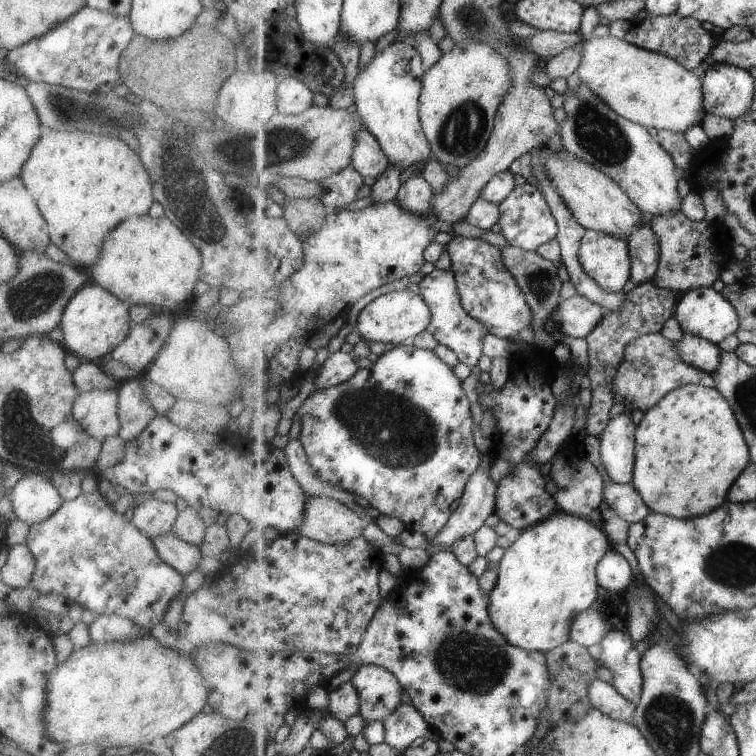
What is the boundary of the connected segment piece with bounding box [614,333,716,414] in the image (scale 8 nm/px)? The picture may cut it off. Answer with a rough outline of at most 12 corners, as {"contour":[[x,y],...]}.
{"contour":[[661,333],[629,344],[614,401],[645,414],[691,383],[716,386]]}

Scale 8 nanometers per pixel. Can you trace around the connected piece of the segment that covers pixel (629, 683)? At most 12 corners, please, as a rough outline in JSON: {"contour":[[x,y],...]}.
{"contour":[[612,629],[599,643],[614,687],[638,704],[642,647]]}

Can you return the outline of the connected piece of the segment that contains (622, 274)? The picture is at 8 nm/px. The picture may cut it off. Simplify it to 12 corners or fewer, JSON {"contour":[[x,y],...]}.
{"contour":[[587,229],[580,259],[606,291],[628,288],[627,237]]}

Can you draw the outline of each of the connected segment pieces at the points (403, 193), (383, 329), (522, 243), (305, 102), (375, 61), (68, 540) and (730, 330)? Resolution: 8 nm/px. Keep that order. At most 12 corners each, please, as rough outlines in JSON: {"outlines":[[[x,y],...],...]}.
{"outlines":[[[412,174],[401,186],[397,202],[419,217],[434,197],[431,184]],[[409,289],[371,301],[358,315],[364,341],[401,345],[431,324]],[[533,184],[500,204],[499,225],[514,247],[541,251],[558,220]],[[295,77],[278,86],[278,114],[313,106],[311,87]],[[395,42],[355,79],[352,107],[401,170],[428,162],[427,71]],[[98,489],[24,542],[28,586],[148,631],[183,576]],[[712,287],[678,300],[684,333],[717,344],[740,327],[734,304]]]}

